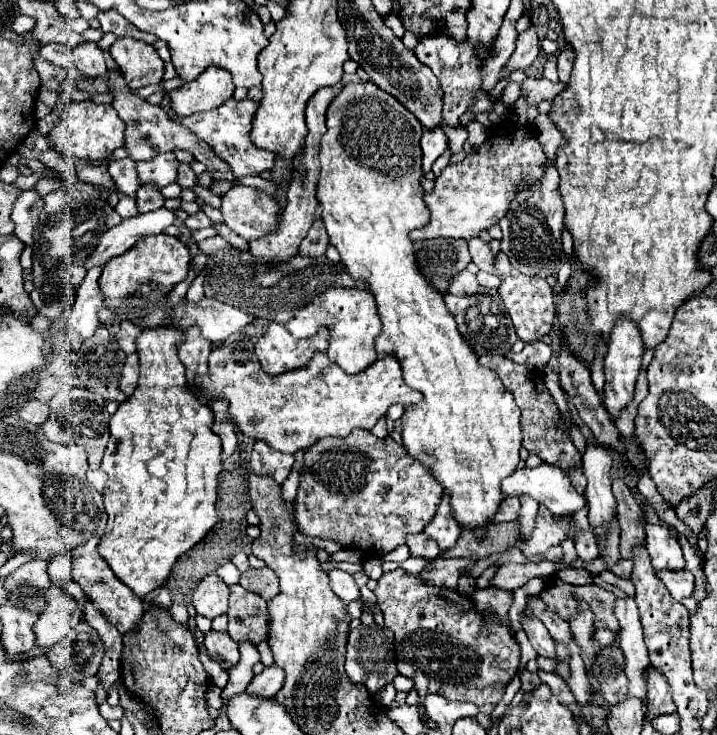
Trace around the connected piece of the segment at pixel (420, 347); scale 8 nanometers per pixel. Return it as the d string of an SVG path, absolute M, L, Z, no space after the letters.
M366 81L366 83L348 83L344 85L344 89L332 99L332 103L328 105L328 111L326 111L326 127L328 131L322 135L320 139L320 175L318 175L318 185L316 185L316 199L318 199L318 205L320 205L320 217L326 225L326 231L328 231L328 237L330 237L330 243L338 249L340 257L342 257L342 263L346 265L346 271L354 277L354 279L366 279L368 281L368 289L374 293L376 297L376 305L378 305L378 315L382 319L382 333L376 337L376 349L378 349L378 355L386 355L386 353L394 353L402 365L402 373L404 373L404 381L406 385L410 385L412 389L420 391L424 395L424 401L414 405L414 407L408 407L402 415L402 421L404 421L404 431L402 431L402 439L404 439L404 447L408 451L408 455L412 455L414 459L418 459L422 465L426 465L430 469L430 475L444 487L444 493L450 497L450 507L452 507L452 517L458 521L458 525L462 529L470 529L476 539L484 539L486 537L486 525L492 521L494 513L500 509L500 503L506 499L502 487L500 487L500 481L504 477L508 477L510 473L516 471L518 463L520 463L520 457L518 457L518 451L522 447L522 425L520 425L520 409L518 405L514 403L514 397L508 393L508 389L502 385L500 377L496 375L496 371L492 369L486 369L482 365L478 365L478 357L474 355L474 351L470 349L470 345L466 345L466 341L462 339L462 335L458 333L458 327L456 327L456 321L454 317L450 315L450 311L446 309L444 305L444 299L442 295L434 293L434 289L430 289L430 283L418 273L416 265L414 265L414 247L412 247L412 241L408 237L408 233L412 229L420 229L422 225L426 225L426 221L430 219L430 211L426 209L426 203L422 201L422 195L424 195L424 189L420 187L420 177L422 177L422 149L420 149L420 137L424 133L422 125L418 123L418 119L402 105L398 103L392 95L384 93L382 89L378 89L374 83Z

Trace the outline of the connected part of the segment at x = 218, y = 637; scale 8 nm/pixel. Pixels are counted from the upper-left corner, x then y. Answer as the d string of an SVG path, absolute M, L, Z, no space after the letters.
M210 631L206 635L206 649L210 653L210 657L218 657L218 661L222 663L228 663L230 667L236 667L238 665L238 643L230 639L228 633L216 633L216 631Z

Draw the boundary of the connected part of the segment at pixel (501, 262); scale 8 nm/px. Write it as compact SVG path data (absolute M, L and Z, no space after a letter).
M498 253L494 257L494 269L500 275L500 287L498 287L498 295L502 297L510 319L514 323L516 335L522 337L522 341L536 341L542 335L548 335L552 325L554 325L554 313L556 313L556 305L554 305L554 293L552 287L546 283L546 279L536 279L536 277L528 277L522 275L520 271L516 271L506 253Z

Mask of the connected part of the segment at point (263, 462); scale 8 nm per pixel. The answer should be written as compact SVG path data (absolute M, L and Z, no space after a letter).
M256 441L252 447L252 459L250 459L252 471L256 475L272 477L278 485L284 483L284 479L290 475L290 469L294 465L294 455L274 451L266 441Z

